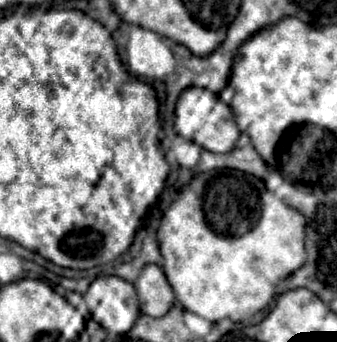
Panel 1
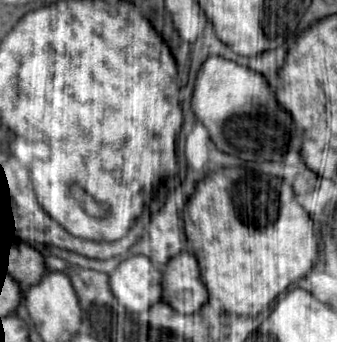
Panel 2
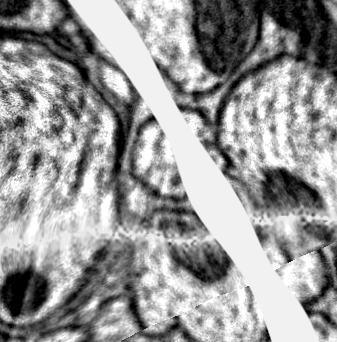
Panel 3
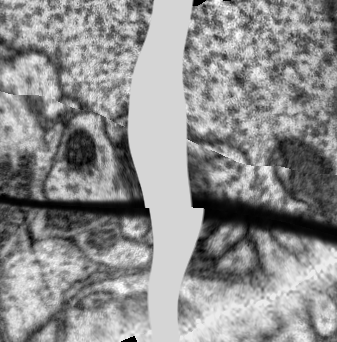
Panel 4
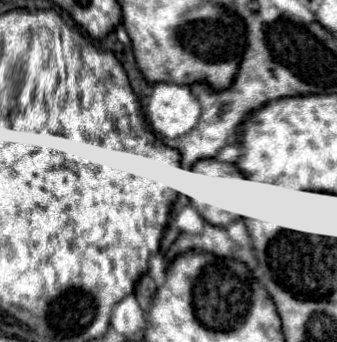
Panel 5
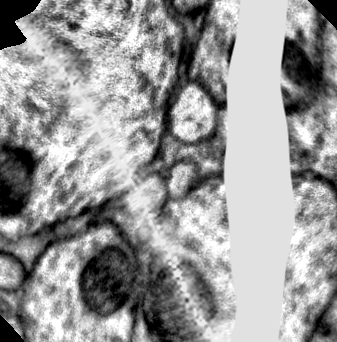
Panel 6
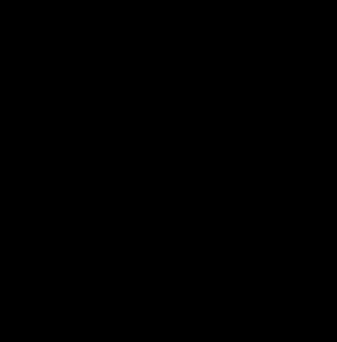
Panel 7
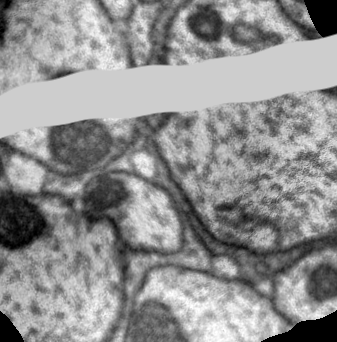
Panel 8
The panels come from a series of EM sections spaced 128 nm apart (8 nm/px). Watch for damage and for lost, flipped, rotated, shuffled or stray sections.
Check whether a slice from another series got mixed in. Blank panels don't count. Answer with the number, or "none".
4

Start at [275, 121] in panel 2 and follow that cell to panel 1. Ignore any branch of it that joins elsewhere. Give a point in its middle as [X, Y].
[199, 116]

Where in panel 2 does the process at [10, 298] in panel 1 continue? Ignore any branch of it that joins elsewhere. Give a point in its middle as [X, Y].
[53, 305]

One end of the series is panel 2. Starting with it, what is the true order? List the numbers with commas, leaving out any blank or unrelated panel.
2, 8, 3, 1, 5, 6

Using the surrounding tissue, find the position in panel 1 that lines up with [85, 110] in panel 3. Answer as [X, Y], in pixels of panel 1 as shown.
[112, 82]

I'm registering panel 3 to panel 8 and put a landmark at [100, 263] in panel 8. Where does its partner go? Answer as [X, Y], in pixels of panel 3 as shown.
[237, 121]

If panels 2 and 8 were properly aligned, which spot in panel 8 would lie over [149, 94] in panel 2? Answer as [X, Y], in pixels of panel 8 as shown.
[230, 196]

